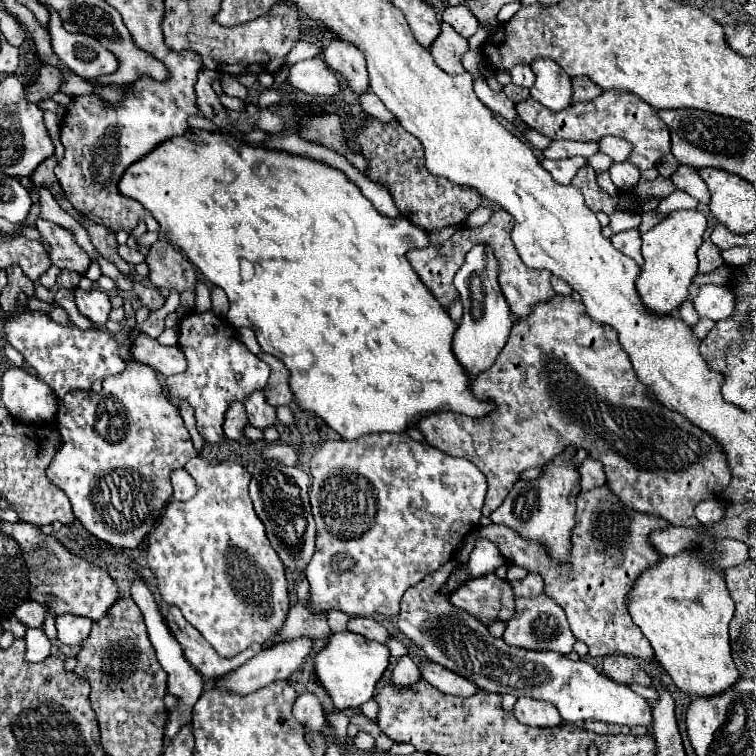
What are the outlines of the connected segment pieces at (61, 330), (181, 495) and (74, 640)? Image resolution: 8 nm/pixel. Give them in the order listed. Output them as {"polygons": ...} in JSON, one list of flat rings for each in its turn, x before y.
{"polygons":[[[44,311,20,313,4,321,8,343,20,351,26,363,36,375,52,387,58,399,72,391,88,391,96,379,104,381,110,375,118,375,124,369,124,361,118,355,116,339,106,329,82,331,74,325,58,325]],[[186,469,172,471,172,487,176,501,188,501,196,493,196,483,192,483,192,477,188,477]],[[70,613,68,617,56,617,54,621,58,631,58,641,64,645,80,645,88,637,92,625,88,617,72,617]]]}

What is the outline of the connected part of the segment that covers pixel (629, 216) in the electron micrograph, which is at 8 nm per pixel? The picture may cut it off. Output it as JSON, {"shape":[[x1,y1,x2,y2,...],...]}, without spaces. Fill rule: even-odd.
{"shape":[[616,211,610,215,610,227,614,233,636,229,640,221,642,221,640,213,634,213,634,211]]}

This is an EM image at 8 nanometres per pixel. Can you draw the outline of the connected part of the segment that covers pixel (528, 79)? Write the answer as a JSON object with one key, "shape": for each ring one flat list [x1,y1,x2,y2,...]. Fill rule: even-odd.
{"shape":[[514,65,510,69,510,77,512,77,514,85,522,85,522,87,534,85,534,73,532,73,530,65]]}

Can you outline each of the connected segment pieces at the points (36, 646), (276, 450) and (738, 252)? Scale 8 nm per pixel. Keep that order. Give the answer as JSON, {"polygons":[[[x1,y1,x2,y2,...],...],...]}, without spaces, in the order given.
{"polygons":[[[28,629,24,635,26,641,26,661,40,663,50,655,50,639,44,635,42,629]],[[268,445,268,447,264,447,262,455,266,459,274,459,274,461,280,461,284,465,296,465,298,463,298,453,290,445]],[[732,247,732,249,726,249,722,251,722,259,726,265,732,265,732,267,738,267,738,265,746,265,750,261,750,249,748,247]]]}

